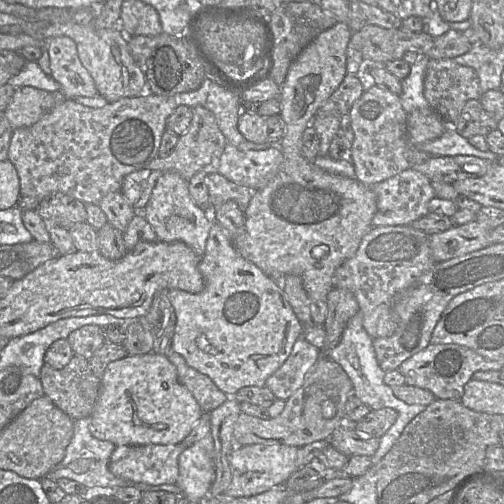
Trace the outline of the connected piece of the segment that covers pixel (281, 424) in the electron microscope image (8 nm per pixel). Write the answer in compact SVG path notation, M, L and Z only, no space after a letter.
M321 356L302 386L286 400L285 408L277 417L264 420L241 412L234 425L234 442L238 446L283 444L302 447L327 440L338 426L347 425L344 409L350 394L353 394L353 384L348 374L330 357Z

